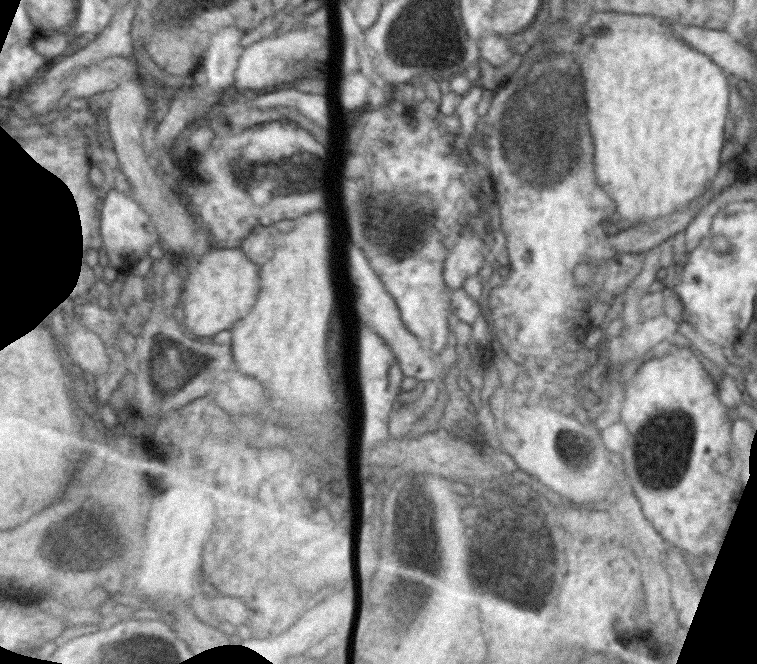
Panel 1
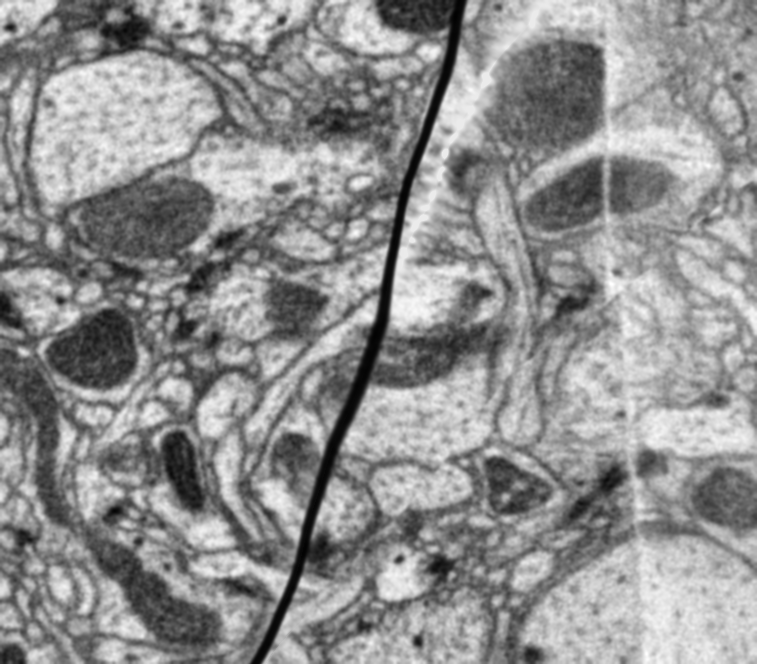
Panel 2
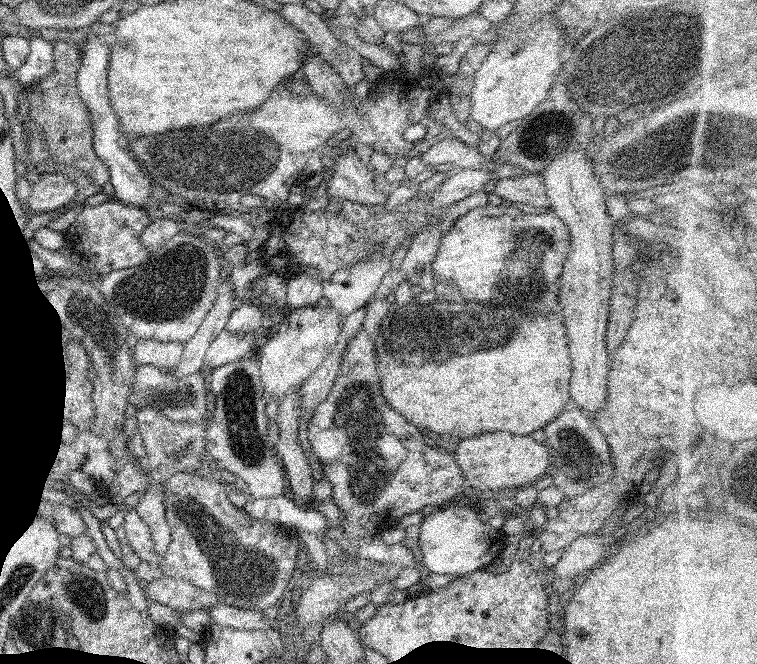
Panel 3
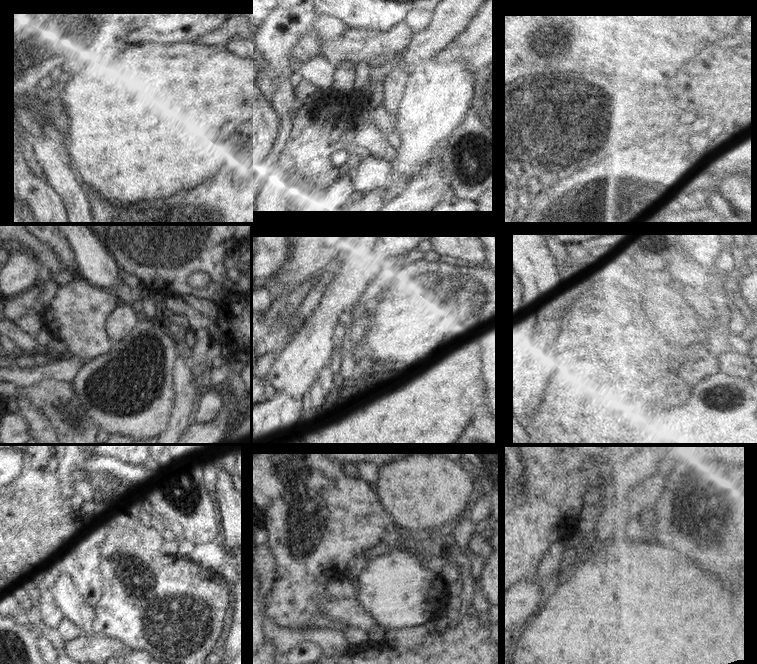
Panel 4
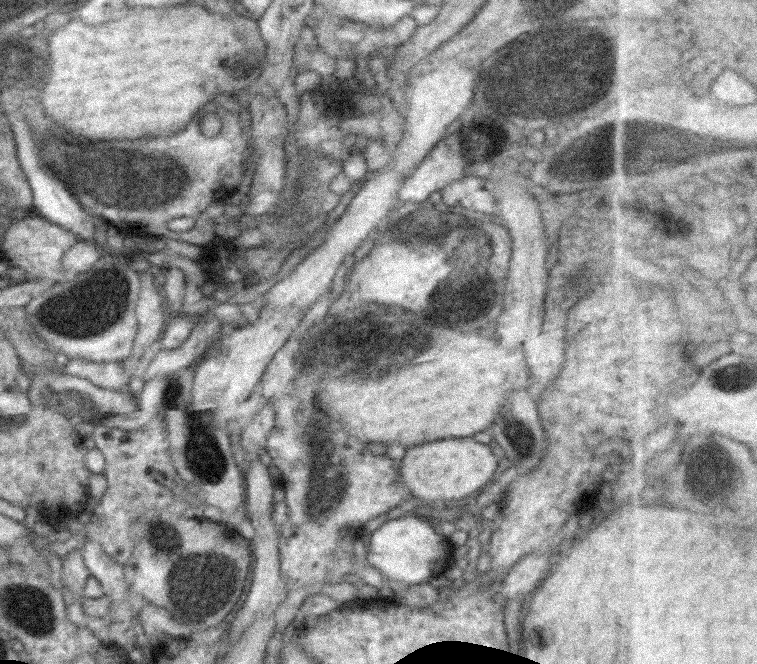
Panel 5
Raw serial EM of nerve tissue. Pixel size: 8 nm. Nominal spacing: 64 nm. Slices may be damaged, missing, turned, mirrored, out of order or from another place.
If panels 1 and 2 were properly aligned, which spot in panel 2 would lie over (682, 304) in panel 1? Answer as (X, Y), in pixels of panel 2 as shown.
(277, 35)

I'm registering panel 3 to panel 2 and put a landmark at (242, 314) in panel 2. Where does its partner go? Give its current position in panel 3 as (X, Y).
(314, 255)

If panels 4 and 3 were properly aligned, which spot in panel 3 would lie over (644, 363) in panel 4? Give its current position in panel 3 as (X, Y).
(708, 349)

